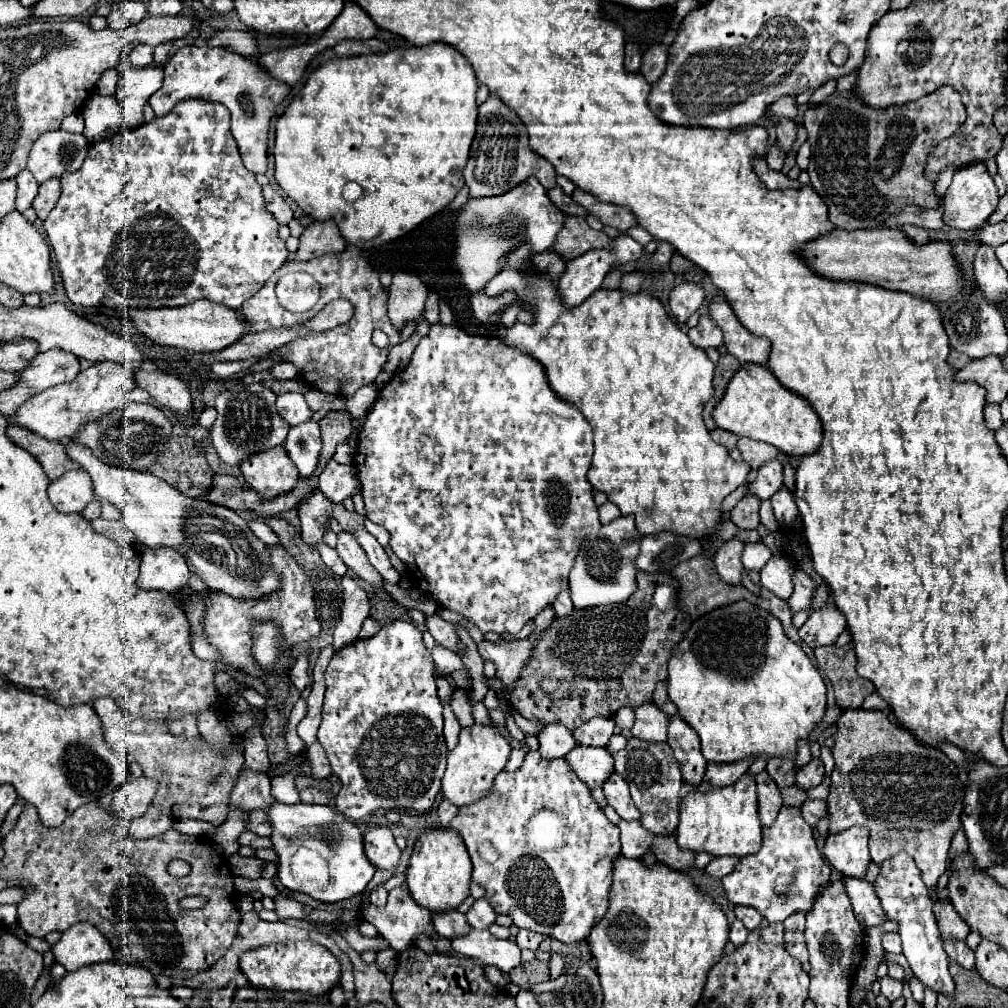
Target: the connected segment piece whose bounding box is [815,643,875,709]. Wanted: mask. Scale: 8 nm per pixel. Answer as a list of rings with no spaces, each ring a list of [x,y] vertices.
[[[851,643],[845,647],[817,647],[815,657],[823,673],[831,679],[841,709],[861,707],[863,699],[875,691],[873,683],[857,673],[857,657]]]

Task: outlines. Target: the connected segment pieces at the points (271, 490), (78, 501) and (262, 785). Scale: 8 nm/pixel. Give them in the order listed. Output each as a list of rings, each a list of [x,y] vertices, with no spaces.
[[[283,445],[247,457],[241,463],[241,473],[247,485],[265,499],[275,499],[293,491],[299,481],[297,467],[285,453]]]
[[[83,469],[67,471],[49,483],[49,501],[59,513],[83,513],[85,505],[95,499],[89,473]]]
[[[241,771],[237,777],[237,785],[231,793],[231,811],[243,809],[265,811],[265,805],[273,805],[275,797],[271,795],[271,779],[267,773]]]

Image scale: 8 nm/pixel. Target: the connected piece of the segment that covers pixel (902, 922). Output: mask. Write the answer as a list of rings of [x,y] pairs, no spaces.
[[[903,851],[897,857],[885,861],[881,865],[881,873],[875,883],[875,893],[887,917],[899,923],[899,935],[903,939],[903,955],[907,957],[907,963],[913,975],[923,983],[923,987],[929,987],[935,993],[945,993],[951,997],[955,991],[955,983],[949,975],[949,957],[945,953],[943,941],[937,929],[929,889],[925,887],[913,857],[909,857]]]

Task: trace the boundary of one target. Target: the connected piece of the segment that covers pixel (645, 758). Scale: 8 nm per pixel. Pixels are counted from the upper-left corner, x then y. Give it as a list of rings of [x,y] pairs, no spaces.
[[[637,737],[627,741],[627,747],[615,753],[615,771],[625,777],[631,797],[641,811],[641,825],[657,835],[671,835],[679,821],[679,791],[683,785],[679,765],[667,743],[649,743]]]

